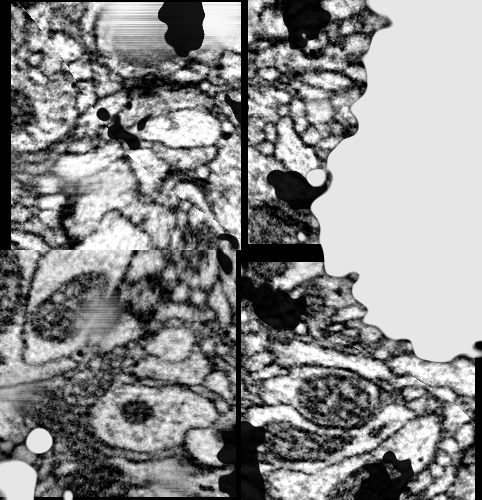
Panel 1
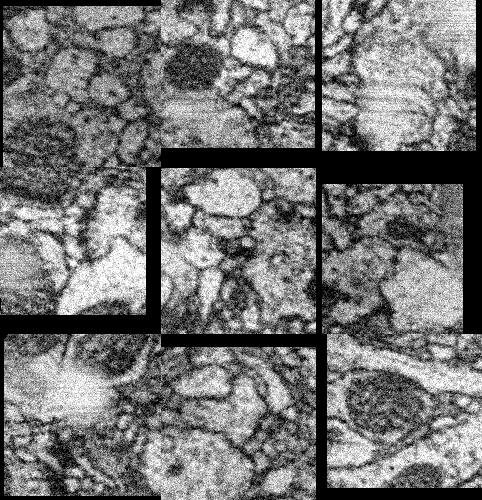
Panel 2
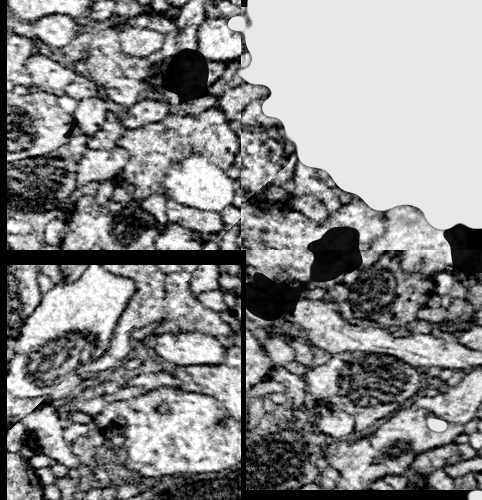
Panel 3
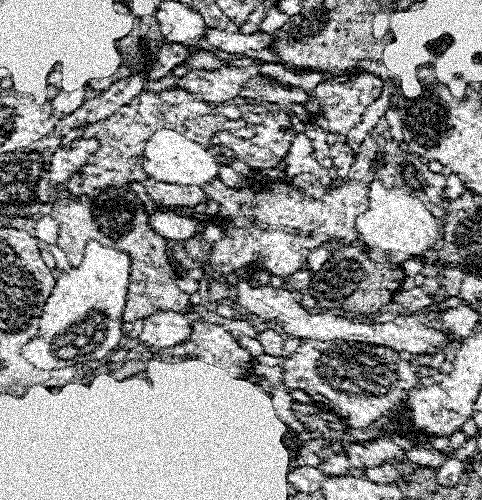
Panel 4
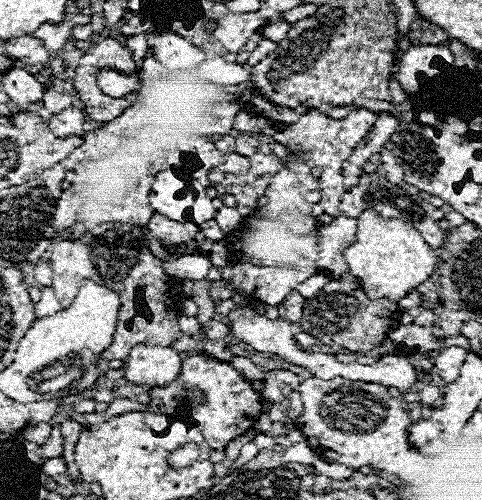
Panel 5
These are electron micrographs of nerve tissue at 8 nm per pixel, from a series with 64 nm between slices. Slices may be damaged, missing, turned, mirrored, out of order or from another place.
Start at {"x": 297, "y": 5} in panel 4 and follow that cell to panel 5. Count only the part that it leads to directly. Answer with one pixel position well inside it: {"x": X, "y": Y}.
{"x": 279, "y": 32}

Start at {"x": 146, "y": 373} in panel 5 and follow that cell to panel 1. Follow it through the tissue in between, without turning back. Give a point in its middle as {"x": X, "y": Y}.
{"x": 173, "y": 344}

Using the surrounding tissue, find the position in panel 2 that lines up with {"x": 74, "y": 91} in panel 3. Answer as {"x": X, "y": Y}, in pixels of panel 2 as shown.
{"x": 122, "y": 105}

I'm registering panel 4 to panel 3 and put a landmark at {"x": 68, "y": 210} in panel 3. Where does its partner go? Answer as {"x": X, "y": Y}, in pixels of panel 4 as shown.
{"x": 48, "y": 203}

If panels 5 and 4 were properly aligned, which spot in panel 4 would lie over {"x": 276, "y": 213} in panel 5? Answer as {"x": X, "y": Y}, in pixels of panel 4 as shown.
{"x": 293, "y": 178}

